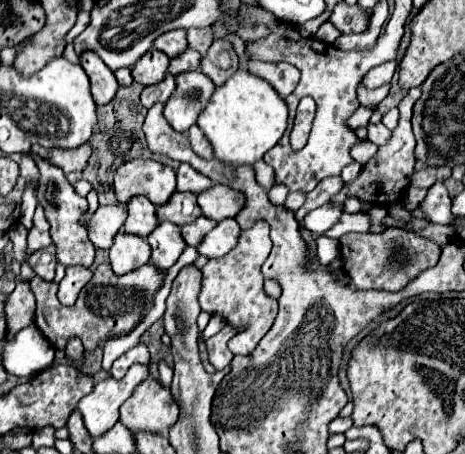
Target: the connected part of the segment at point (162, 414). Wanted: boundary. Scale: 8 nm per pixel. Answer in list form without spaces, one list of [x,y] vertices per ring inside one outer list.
[[[151,376],[135,388],[121,408],[121,422],[131,432],[165,434],[177,418],[179,404],[175,402],[171,388],[159,384]]]

